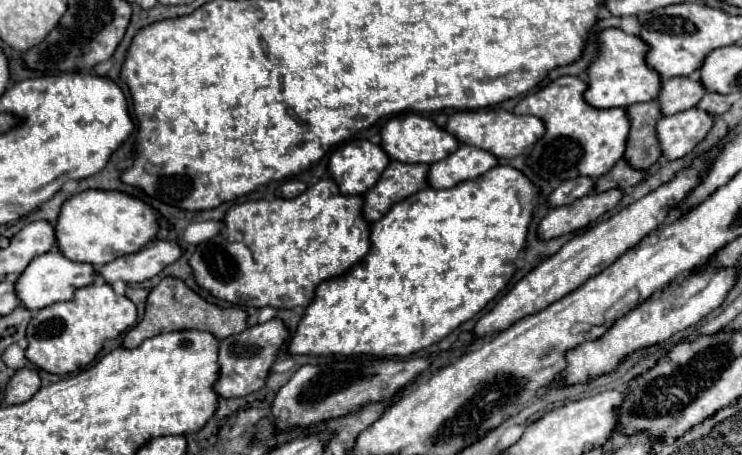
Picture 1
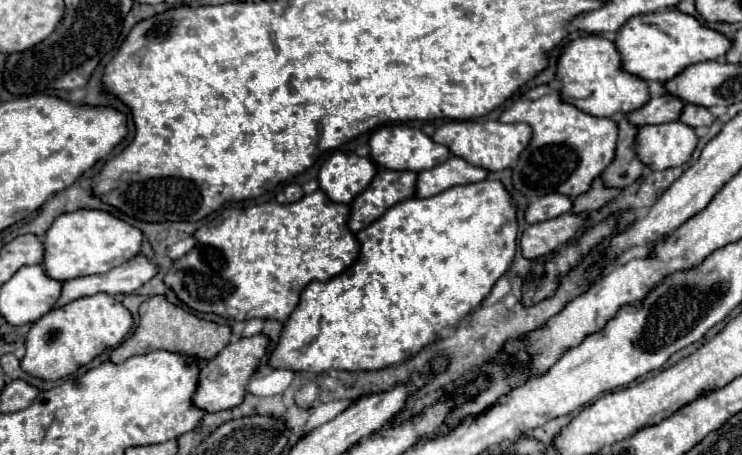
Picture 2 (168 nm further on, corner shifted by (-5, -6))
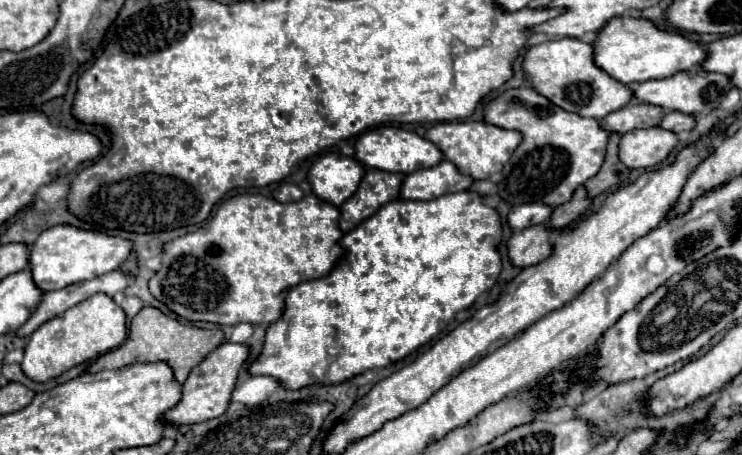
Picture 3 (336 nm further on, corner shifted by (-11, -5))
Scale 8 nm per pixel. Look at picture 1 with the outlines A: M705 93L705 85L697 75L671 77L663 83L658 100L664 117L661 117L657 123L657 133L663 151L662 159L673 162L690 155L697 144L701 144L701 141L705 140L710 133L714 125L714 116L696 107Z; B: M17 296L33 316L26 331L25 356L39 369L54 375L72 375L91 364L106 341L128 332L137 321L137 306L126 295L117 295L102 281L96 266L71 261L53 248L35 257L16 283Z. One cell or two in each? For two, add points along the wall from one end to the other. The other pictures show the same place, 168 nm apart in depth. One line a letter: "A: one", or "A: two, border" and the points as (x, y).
A: two, border (695, 107), (692, 106), (664, 116)
B: two, border (100, 279), (81, 286), (70, 300), (53, 302), (33, 313)

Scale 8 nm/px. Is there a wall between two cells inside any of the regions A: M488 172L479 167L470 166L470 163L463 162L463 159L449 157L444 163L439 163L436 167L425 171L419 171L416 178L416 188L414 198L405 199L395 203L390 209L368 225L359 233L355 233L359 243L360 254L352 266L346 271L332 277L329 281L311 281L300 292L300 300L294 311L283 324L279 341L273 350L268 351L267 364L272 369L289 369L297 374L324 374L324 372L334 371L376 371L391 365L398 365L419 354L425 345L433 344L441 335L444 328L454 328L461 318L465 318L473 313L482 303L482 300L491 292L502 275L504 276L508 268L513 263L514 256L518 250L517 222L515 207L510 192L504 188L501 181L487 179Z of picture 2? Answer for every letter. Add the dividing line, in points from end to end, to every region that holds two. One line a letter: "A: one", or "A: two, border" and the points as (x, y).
A: two, border (486, 179), (451, 186), (431, 196), (414, 198)

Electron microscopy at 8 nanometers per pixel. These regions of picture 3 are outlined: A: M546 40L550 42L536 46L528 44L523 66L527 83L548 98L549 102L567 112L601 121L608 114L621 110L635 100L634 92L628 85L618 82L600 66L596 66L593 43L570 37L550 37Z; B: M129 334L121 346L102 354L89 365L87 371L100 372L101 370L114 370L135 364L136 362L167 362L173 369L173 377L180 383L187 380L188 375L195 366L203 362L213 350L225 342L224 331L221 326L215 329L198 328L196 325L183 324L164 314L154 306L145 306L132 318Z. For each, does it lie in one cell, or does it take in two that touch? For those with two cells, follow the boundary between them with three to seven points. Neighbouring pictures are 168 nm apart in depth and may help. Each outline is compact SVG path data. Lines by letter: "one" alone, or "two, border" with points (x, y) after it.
A: one
B: one

